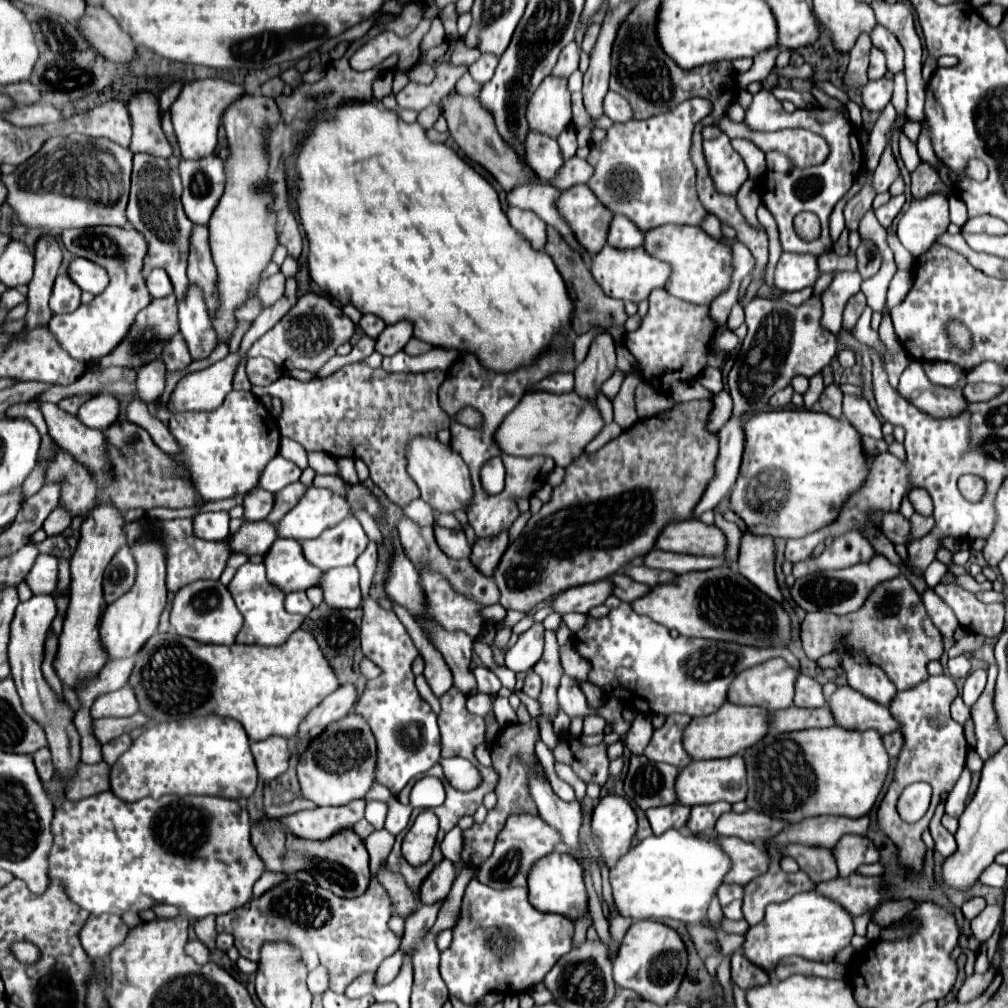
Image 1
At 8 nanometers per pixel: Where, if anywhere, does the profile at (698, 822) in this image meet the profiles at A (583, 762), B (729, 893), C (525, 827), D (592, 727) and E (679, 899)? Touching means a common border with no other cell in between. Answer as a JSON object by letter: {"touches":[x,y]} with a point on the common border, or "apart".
{"A":"apart","B":"apart","C":"apart","D":"apart","E":{"touches":[698,834]}}

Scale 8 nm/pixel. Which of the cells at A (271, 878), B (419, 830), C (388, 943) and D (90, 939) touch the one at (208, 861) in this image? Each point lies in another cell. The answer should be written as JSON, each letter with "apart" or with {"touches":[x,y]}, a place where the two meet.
{"A":{"touches":[255,882]},"B":"apart","C":{"touches":[233,909]},"D":{"touches":[107,913]}}

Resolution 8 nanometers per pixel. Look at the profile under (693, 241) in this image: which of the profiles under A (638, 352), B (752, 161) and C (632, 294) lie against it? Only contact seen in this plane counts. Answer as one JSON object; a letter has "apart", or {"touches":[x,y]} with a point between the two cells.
{"A":{"touches":[684,299]},"B":"apart","C":{"touches":[660,260]}}

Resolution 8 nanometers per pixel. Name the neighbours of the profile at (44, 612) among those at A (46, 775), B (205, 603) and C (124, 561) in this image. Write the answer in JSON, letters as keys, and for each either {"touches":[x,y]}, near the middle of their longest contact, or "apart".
{"A":{"touches":[52,764]},"B":"apart","C":"apart"}

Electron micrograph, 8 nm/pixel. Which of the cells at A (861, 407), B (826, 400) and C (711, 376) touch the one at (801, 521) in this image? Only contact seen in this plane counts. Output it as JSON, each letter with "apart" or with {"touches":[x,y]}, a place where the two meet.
{"A":{"touches":[852,425]},"B":{"touches":[827,413]},"C":"apart"}

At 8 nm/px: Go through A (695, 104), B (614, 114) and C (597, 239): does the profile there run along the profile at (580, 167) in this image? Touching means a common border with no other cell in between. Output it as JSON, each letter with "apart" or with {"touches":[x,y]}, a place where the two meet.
{"A":{"touches":[592,170]},"B":"apart","C":{"touches":[573,186]}}

